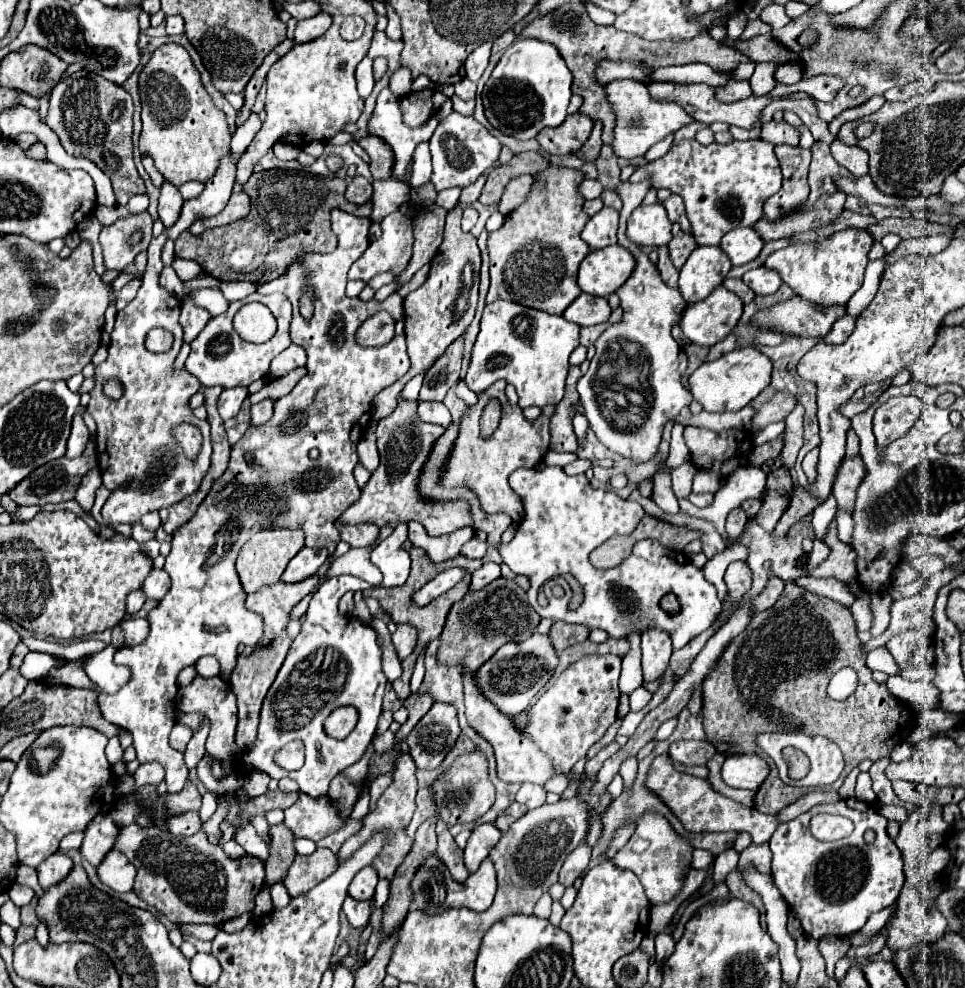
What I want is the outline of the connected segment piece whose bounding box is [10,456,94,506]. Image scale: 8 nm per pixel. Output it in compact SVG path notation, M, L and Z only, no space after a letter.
M60 458L36 468L10 490L10 498L20 506L72 500L82 476L94 466L90 458Z

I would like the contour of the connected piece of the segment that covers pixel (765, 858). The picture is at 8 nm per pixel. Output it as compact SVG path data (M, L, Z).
M752 842L752 844L740 854L740 862L738 862L738 866L742 868L744 864L752 862L760 872L770 874L770 860L772 860L772 856L770 856L768 842L762 842L762 844L754 844L754 842Z

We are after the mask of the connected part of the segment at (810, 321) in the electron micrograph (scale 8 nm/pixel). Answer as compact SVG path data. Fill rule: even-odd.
M794 296L786 302L772 306L766 312L758 312L754 320L772 330L780 330L792 336L824 336L832 324L846 314L846 306L822 306L802 296Z

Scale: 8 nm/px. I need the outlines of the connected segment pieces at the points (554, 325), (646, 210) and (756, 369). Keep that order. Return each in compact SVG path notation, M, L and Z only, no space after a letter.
M496 300L486 304L480 334L476 338L466 384L474 392L486 390L496 380L506 380L516 386L520 408L558 404L564 398L568 376L568 358L578 346L580 326L564 320L562 316L546 314L542 310L526 308L510 300Z
M662 204L638 206L626 226L626 238L638 246L662 246L672 238L672 222L666 216L666 208Z
M746 346L746 348L736 348L726 356L720 356L718 360L704 362L690 374L688 382L694 400L700 402L704 410L728 412L728 410L740 410L752 398L756 398L770 384L770 374L772 374L770 358L758 352L756 348Z

